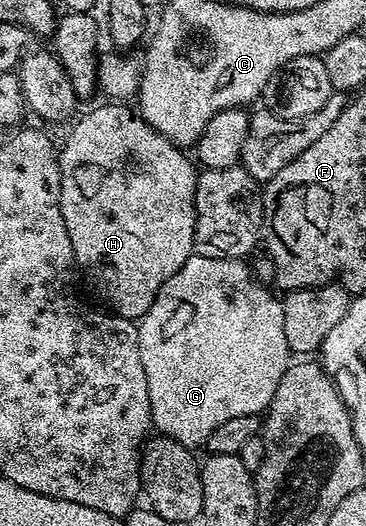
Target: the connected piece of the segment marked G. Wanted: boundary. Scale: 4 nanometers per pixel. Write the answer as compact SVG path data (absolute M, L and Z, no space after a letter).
M195 253L158 289L158 297L138 323L138 345L150 389L152 427L168 439L203 448L210 433L230 417L267 412L290 366L284 304L252 276L244 259L215 259Z

